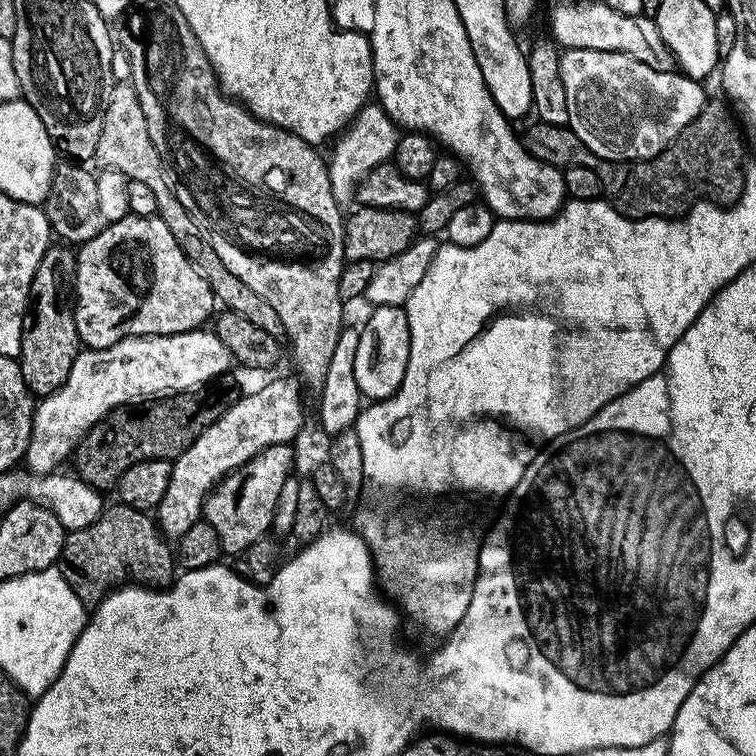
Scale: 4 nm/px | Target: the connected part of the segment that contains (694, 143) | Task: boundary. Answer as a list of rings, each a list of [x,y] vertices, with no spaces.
[[[709,99],[694,122],[690,122],[690,126],[686,126],[686,130],[682,130],[682,134],[678,134],[666,150],[649,160],[598,158],[598,154],[588,149],[582,138],[578,138],[578,134],[567,126],[559,128],[553,124],[532,122],[522,132],[522,139],[524,148],[538,158],[538,162],[546,162],[561,170],[570,166],[590,166],[602,182],[603,199],[631,220],[647,216],[679,218],[699,200],[710,198],[716,206],[735,204],[744,189],[746,140],[742,128],[740,132],[732,117],[733,109],[723,99],[720,100]]]

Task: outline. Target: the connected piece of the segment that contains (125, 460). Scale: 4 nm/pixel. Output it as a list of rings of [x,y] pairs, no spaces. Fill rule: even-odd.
[[[220,378],[215,382],[205,384],[202,388],[193,388],[191,392],[178,392],[171,396],[148,398],[135,406],[116,408],[114,411],[106,413],[103,420],[93,428],[89,428],[88,433],[76,445],[74,453],[75,475],[95,488],[115,489],[119,485],[122,474],[138,462],[143,460],[176,460],[211,424],[218,422],[218,418],[222,418],[222,414],[230,405],[236,403],[238,392],[235,392],[226,381],[227,379]]]

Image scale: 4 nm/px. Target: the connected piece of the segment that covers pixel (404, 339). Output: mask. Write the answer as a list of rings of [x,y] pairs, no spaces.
[[[373,307],[368,321],[360,328],[358,350],[354,354],[354,378],[365,401],[390,398],[402,386],[406,362],[410,358],[410,322],[403,307]]]

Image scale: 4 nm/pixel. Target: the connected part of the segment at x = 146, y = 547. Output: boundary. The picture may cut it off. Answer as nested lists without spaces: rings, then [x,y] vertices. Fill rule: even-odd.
[[[119,502],[113,504],[113,508],[112,505],[105,507],[104,513],[90,526],[68,532],[60,551],[58,567],[64,576],[64,584],[84,606],[99,604],[117,586],[129,582],[157,590],[166,588],[178,572],[173,545],[160,531],[157,521],[149,513]]]

